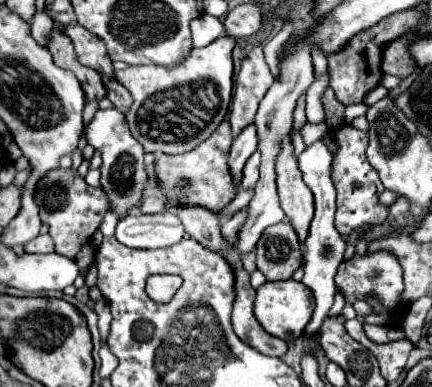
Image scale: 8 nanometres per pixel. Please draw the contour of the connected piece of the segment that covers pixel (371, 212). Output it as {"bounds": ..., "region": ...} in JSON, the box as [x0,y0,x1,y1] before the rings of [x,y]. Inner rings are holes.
{"bounds":[332,125,388,235],"region":[[[344,125],[334,131],[334,139],[340,147],[340,151],[334,157],[332,163],[332,181],[338,191],[338,209],[336,209],[336,229],[342,235],[348,235],[360,225],[374,225],[382,223],[388,217],[388,207],[378,203],[378,195],[384,191],[382,181],[378,179],[376,169],[372,169],[366,161],[366,147],[368,147],[368,135],[364,131],[358,131],[350,125]],[[358,185],[358,187],[354,187]]]}

